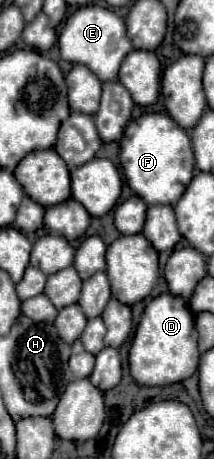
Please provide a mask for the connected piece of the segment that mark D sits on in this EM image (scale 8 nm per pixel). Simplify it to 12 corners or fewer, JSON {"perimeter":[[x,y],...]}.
{"perimeter":[[182,297],[148,303],[130,347],[140,385],[198,369],[194,315]]}

